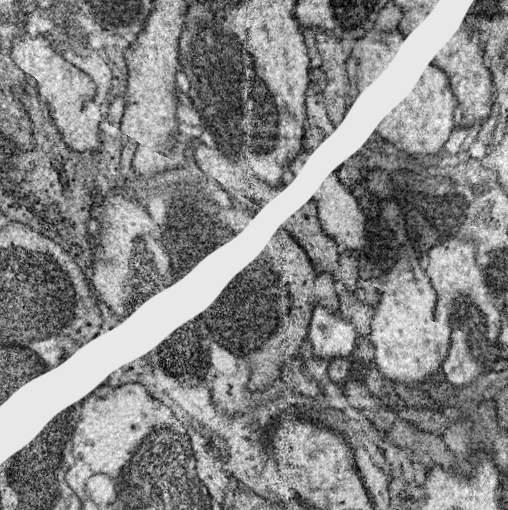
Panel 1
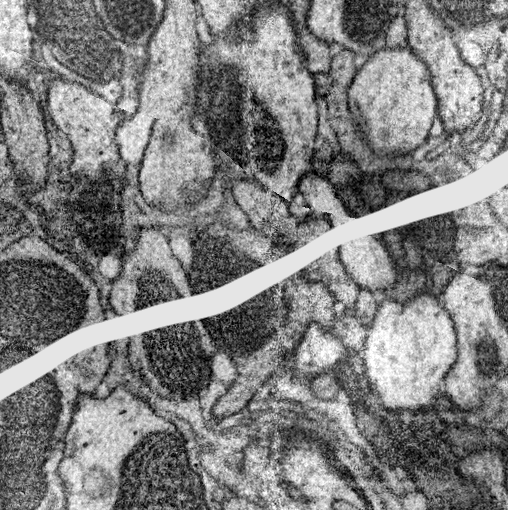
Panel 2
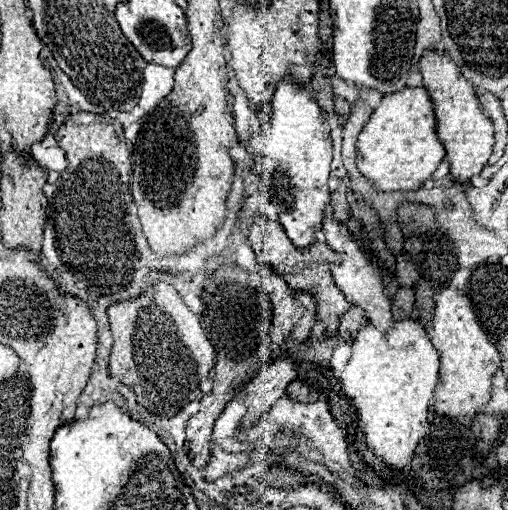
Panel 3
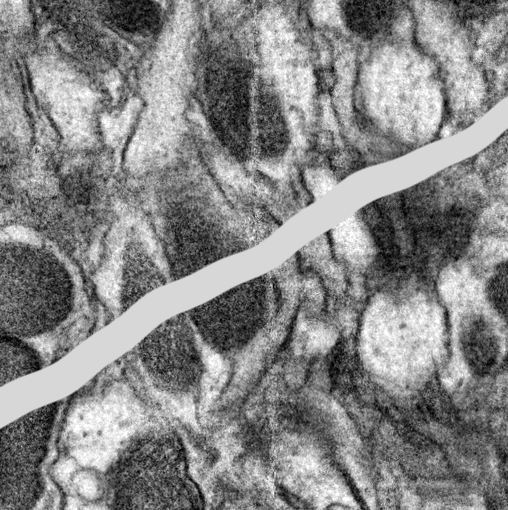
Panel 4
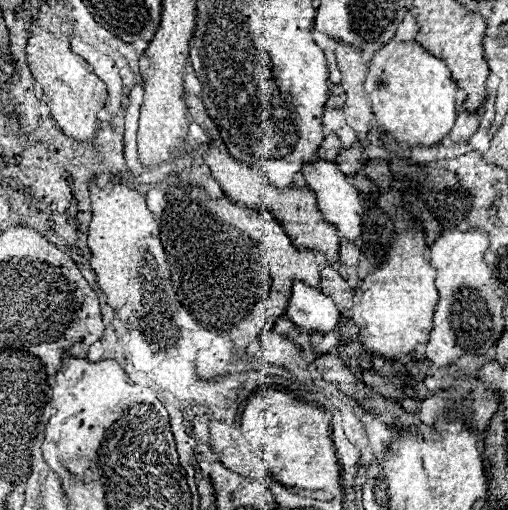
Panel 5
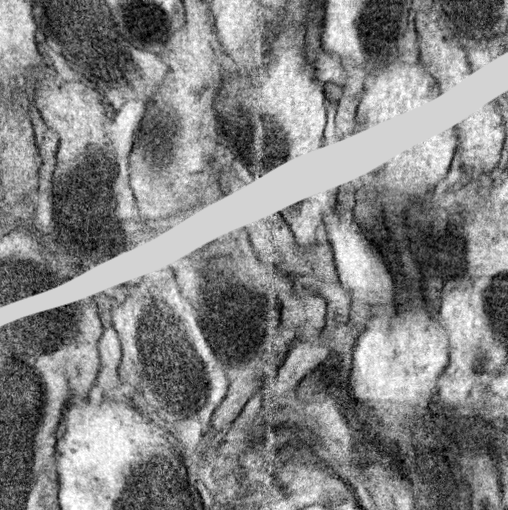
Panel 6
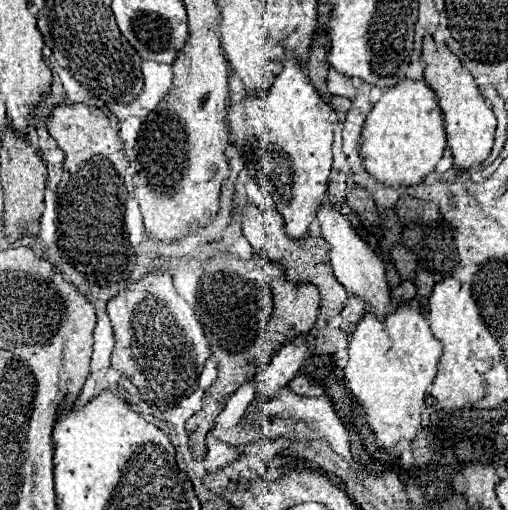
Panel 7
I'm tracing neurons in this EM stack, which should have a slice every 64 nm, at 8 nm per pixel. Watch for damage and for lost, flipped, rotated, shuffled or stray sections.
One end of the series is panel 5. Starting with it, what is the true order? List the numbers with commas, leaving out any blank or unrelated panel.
5, 1, 4, 2, 6, 7, 3

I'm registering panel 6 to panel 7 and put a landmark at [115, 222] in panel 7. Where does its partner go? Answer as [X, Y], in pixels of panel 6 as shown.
[110, 212]

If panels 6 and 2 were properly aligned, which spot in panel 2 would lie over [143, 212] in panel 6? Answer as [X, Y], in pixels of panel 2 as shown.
[154, 218]

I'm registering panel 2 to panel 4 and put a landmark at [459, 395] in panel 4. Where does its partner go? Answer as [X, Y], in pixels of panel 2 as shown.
[464, 395]

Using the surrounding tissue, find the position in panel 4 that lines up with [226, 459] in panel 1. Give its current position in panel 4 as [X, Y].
[216, 458]

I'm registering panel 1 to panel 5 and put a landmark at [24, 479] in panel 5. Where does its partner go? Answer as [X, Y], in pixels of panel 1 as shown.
[50, 502]

